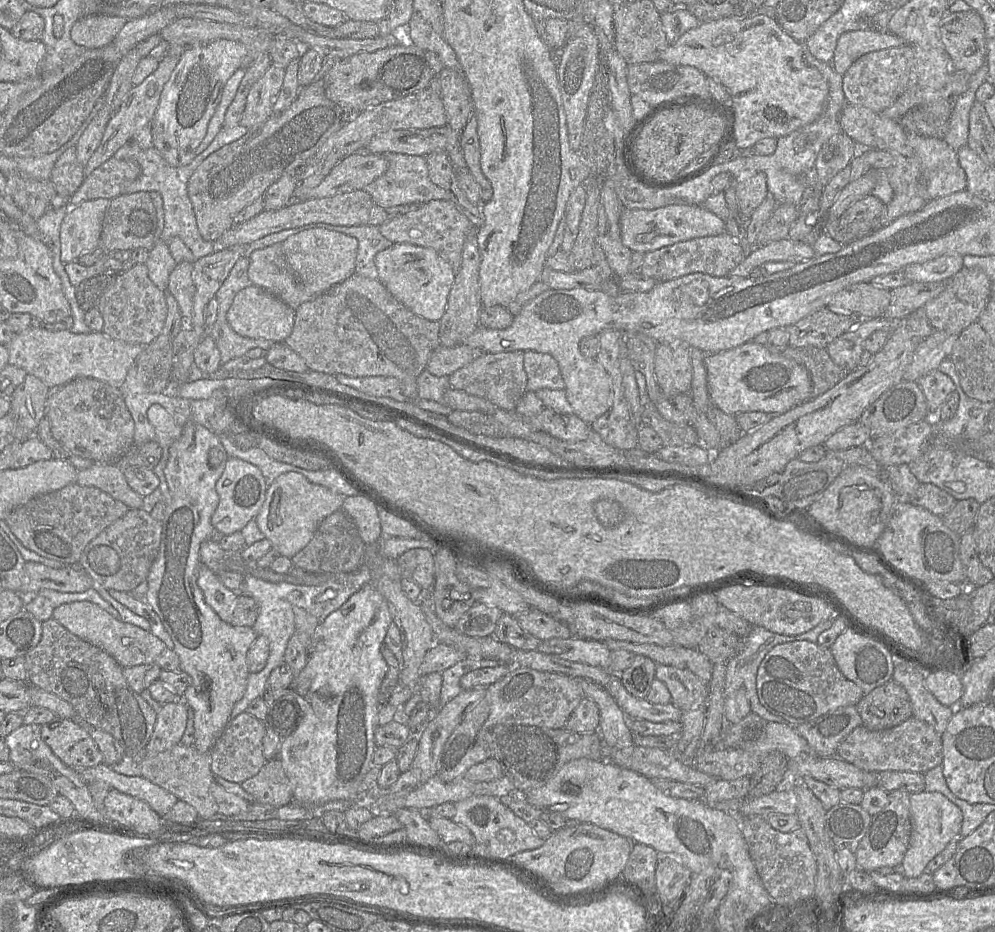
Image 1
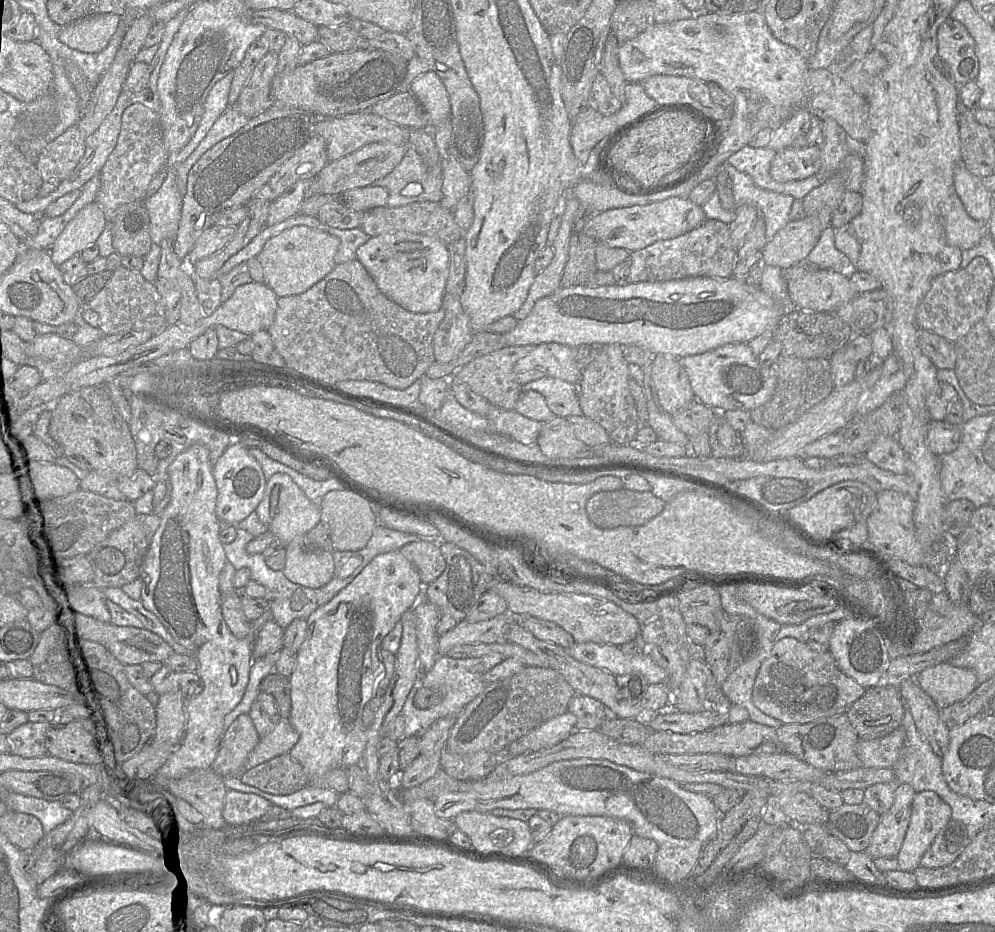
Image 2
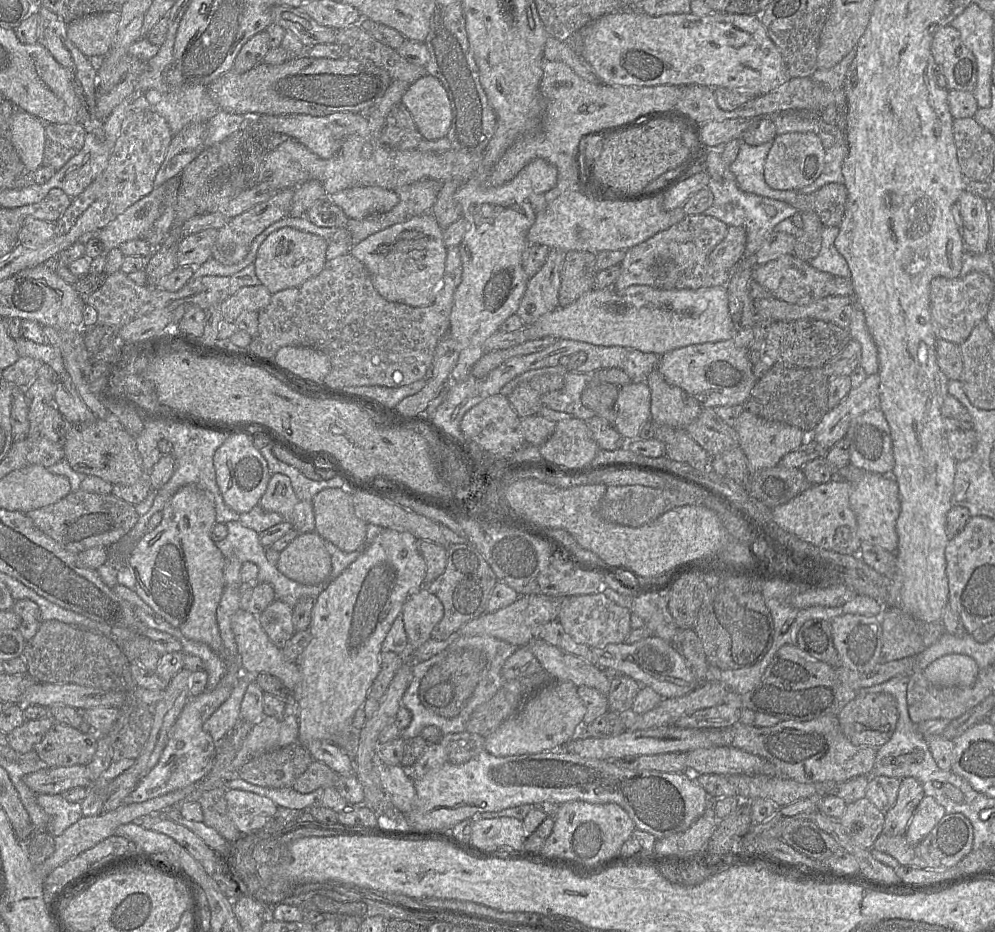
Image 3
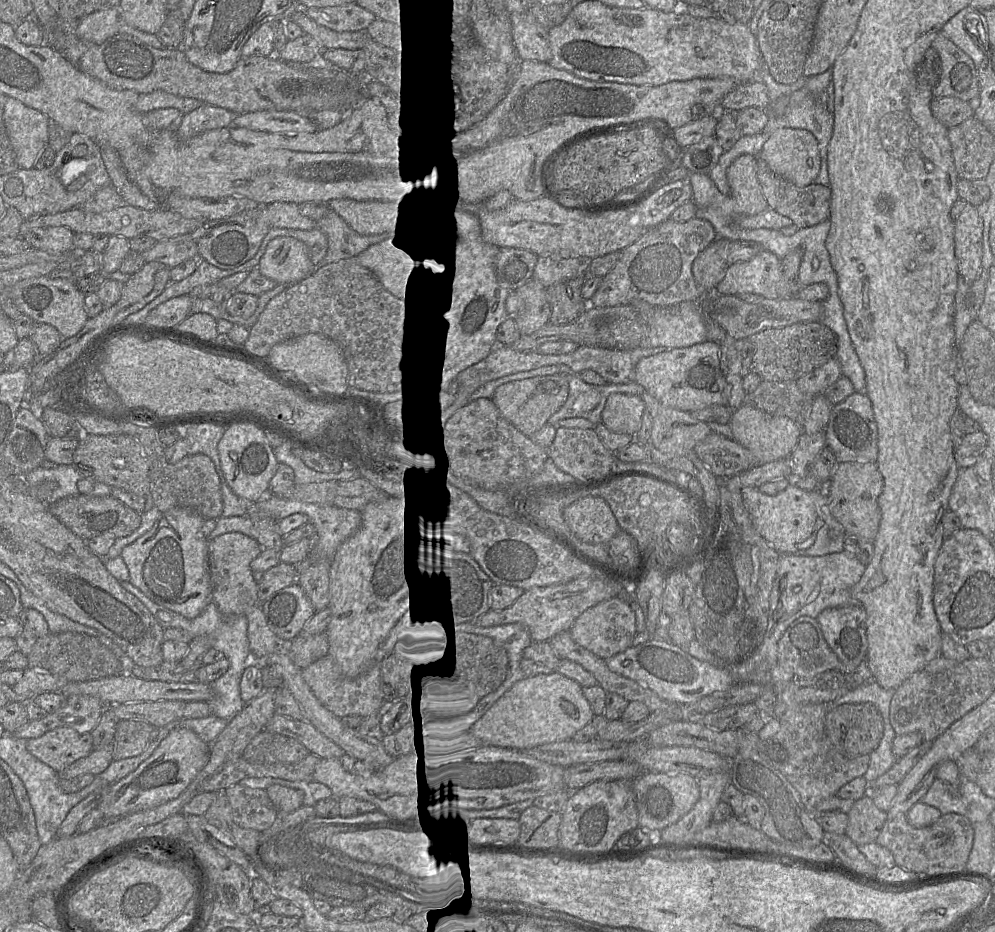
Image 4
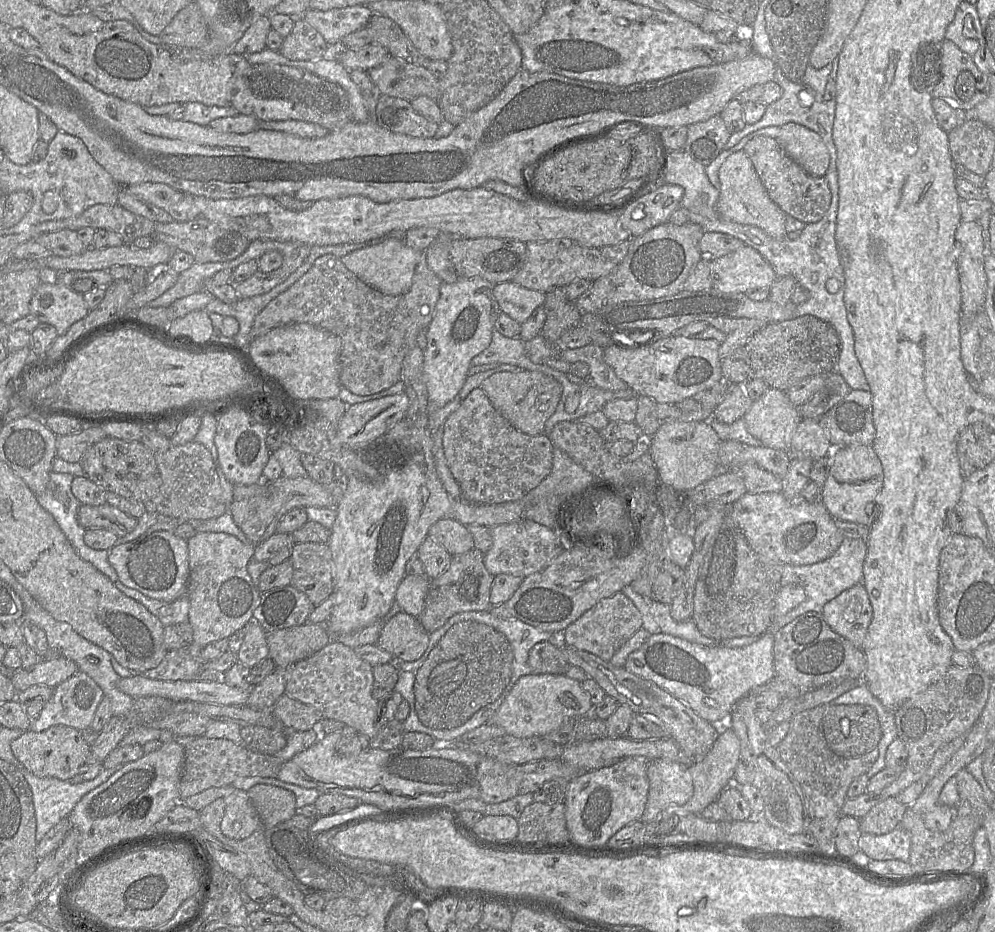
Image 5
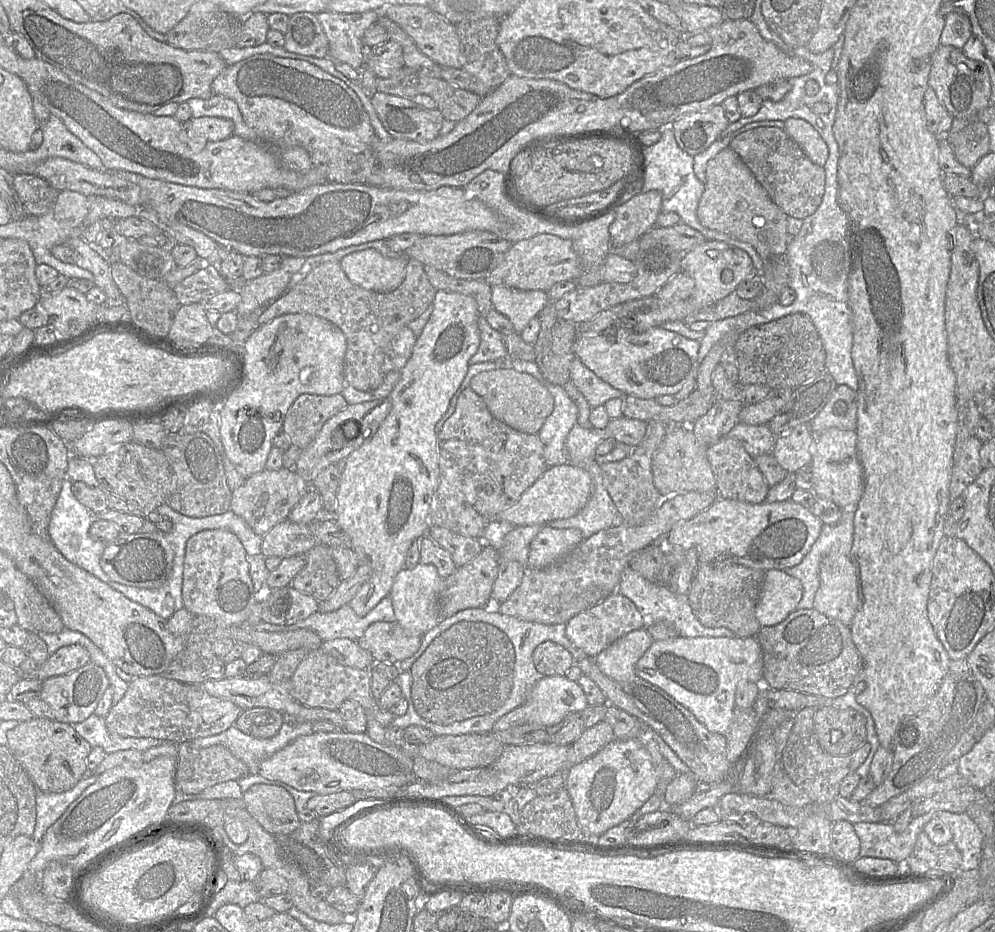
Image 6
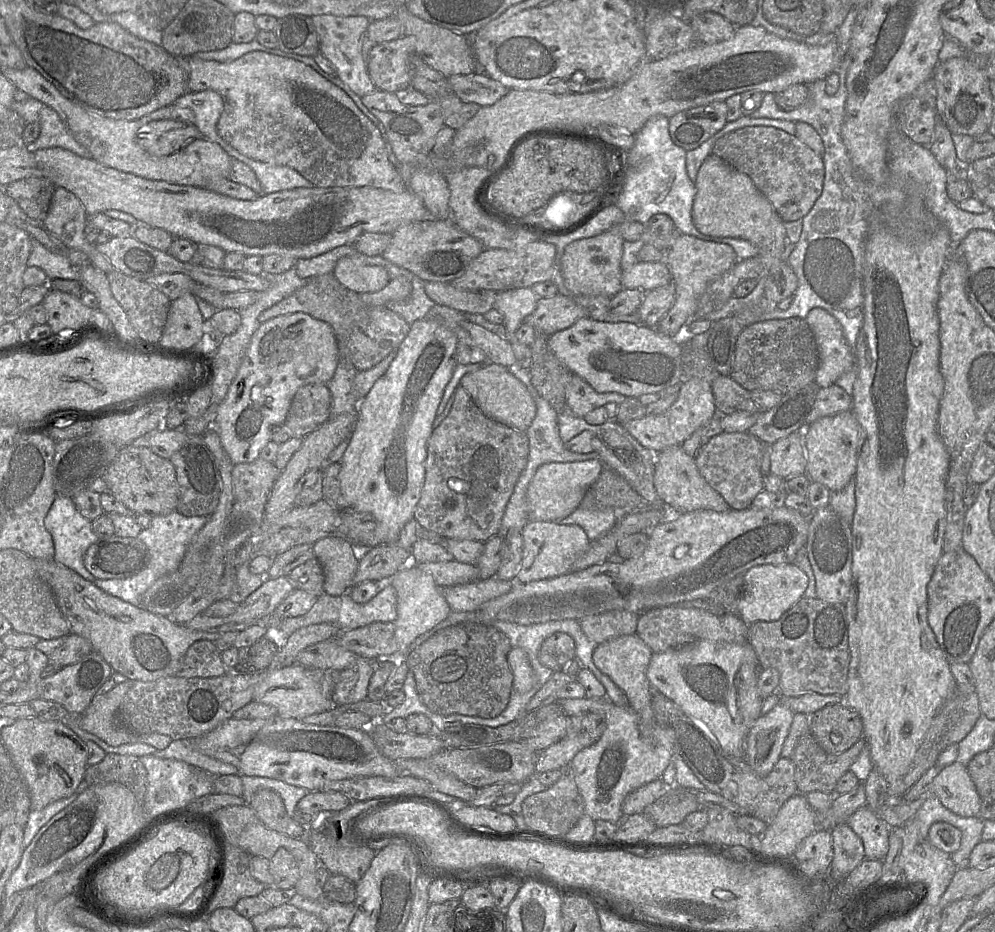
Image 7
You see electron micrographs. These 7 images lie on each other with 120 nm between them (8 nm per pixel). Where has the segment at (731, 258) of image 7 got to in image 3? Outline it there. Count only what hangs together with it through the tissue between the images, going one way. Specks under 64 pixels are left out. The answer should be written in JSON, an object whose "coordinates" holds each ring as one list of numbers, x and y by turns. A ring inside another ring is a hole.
{"coordinates":[[793,254,783,255,764,265,755,265,752,279,765,288,772,296,790,304,807,305,832,295,834,276,813,268]]}

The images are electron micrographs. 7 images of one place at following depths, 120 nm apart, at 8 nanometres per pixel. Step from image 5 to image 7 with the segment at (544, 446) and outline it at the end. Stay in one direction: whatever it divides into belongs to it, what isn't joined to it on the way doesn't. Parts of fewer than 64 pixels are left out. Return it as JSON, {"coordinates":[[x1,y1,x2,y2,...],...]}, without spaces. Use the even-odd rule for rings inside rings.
{"coordinates":[[458,386,449,414,428,439,425,478,413,517,422,528,443,538,485,543,499,534,506,505,528,455,525,433,488,418]]}

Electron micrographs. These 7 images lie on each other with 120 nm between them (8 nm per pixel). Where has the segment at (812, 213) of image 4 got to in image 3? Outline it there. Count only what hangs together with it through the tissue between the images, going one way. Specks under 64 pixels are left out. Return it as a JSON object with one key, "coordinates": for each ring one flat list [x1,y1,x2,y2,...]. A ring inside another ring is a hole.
{"coordinates":[[830,183,810,194,797,194,792,205,798,212,815,212,824,226,840,226,847,201,843,184]]}

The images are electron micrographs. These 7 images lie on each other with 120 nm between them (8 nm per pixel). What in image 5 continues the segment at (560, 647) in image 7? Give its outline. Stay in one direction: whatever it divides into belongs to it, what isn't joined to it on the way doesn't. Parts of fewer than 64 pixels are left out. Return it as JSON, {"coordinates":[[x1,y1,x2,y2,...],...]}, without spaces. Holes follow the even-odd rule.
{"coordinates":[[548,641,538,642,530,649,528,664,534,674,565,674,569,667,564,649]]}

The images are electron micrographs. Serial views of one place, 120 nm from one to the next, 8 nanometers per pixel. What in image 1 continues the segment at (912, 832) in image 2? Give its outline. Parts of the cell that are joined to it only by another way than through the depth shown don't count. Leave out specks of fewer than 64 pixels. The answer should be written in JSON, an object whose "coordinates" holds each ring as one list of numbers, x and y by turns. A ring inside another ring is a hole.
{"coordinates":[[916,792,910,794,911,835,901,863,905,877,915,878,925,872,926,866,947,844,959,837,963,815,961,810,939,792]]}

